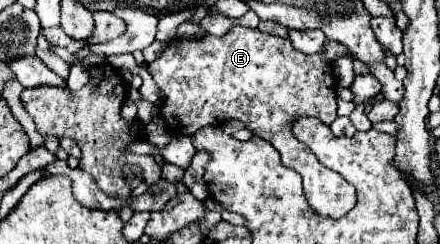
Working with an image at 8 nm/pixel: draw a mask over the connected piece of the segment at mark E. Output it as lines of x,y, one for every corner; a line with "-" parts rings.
235,24
225,36
205,36
205,38
175,38
167,44
163,54
149,64
149,74
155,84
163,92
165,100
161,102
161,118
169,126
173,134
193,136
197,130
205,126
219,126
225,120
241,120
247,128
251,128
257,136
271,142
281,152
281,162
287,168
297,170
303,176
303,190
309,206
327,218
345,216
355,204
355,188
341,178
331,168
323,166
309,146
301,144
293,138
291,126
299,118
317,118
323,124
331,124
337,118
337,94
335,94
335,78
333,78
333,60
339,54
349,52
343,44
327,42
325,54
307,56
293,48
287,38
265,34
257,28
243,28

